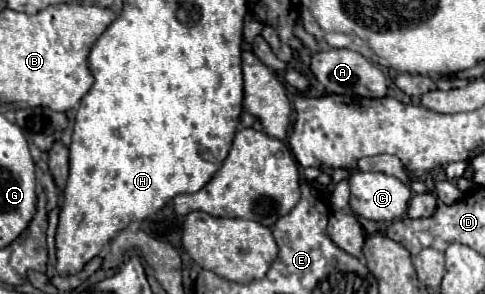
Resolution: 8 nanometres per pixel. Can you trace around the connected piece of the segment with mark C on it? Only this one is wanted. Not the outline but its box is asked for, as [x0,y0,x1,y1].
[348,171,412,223]

